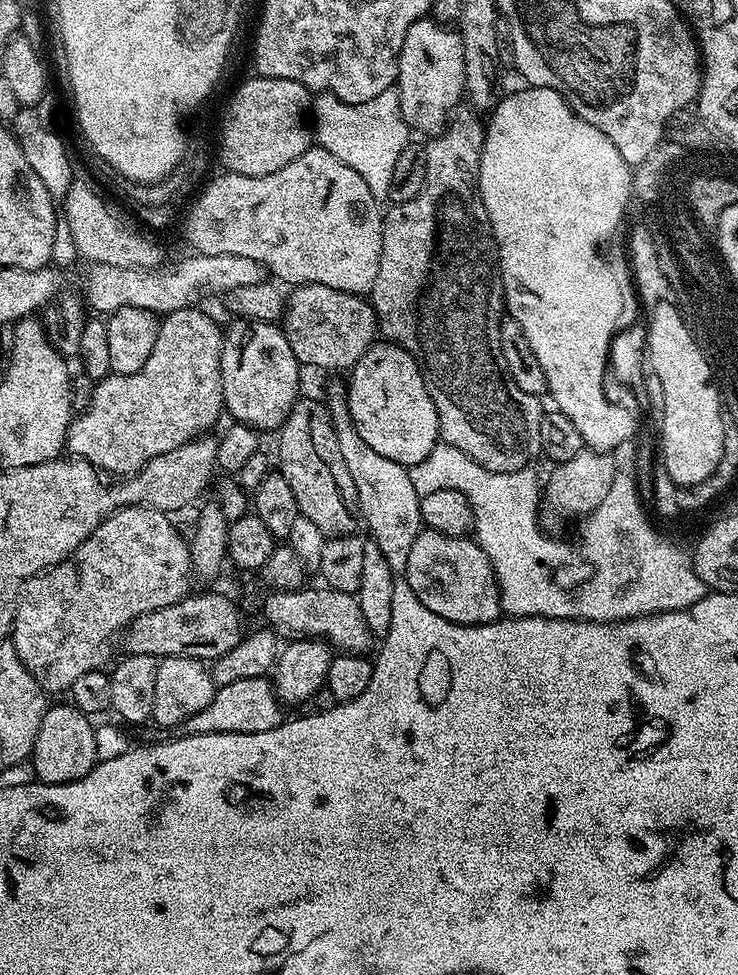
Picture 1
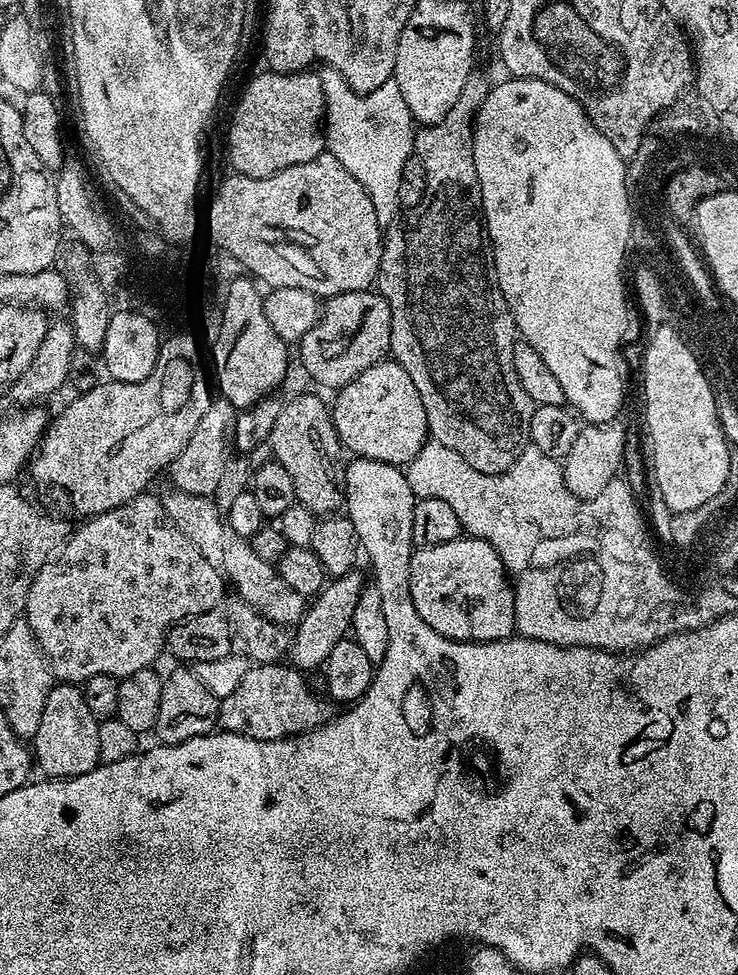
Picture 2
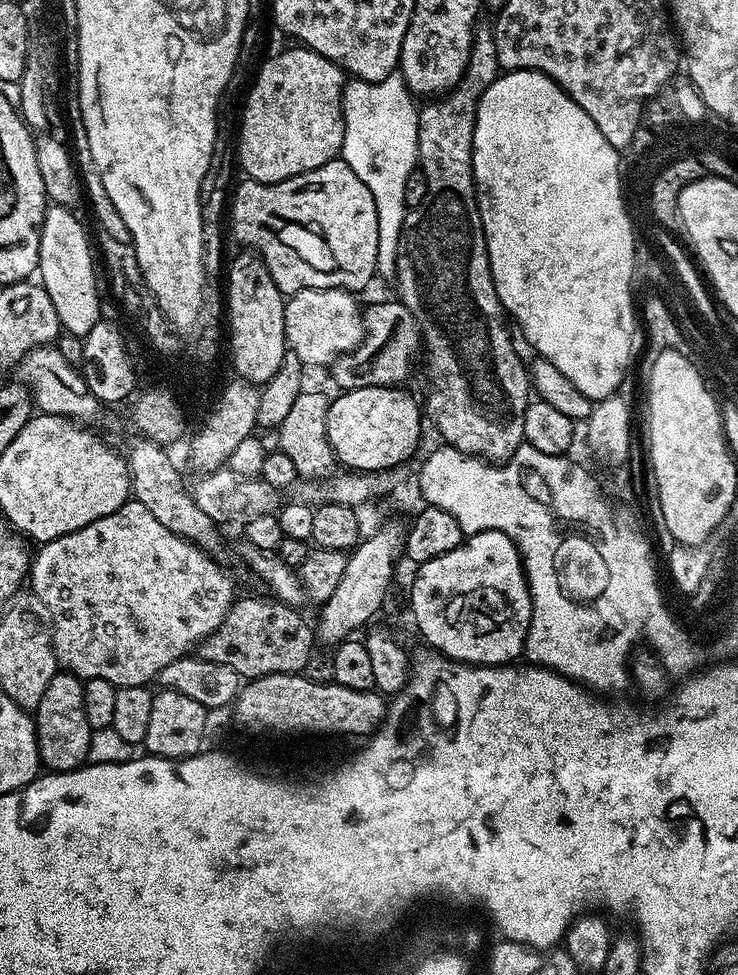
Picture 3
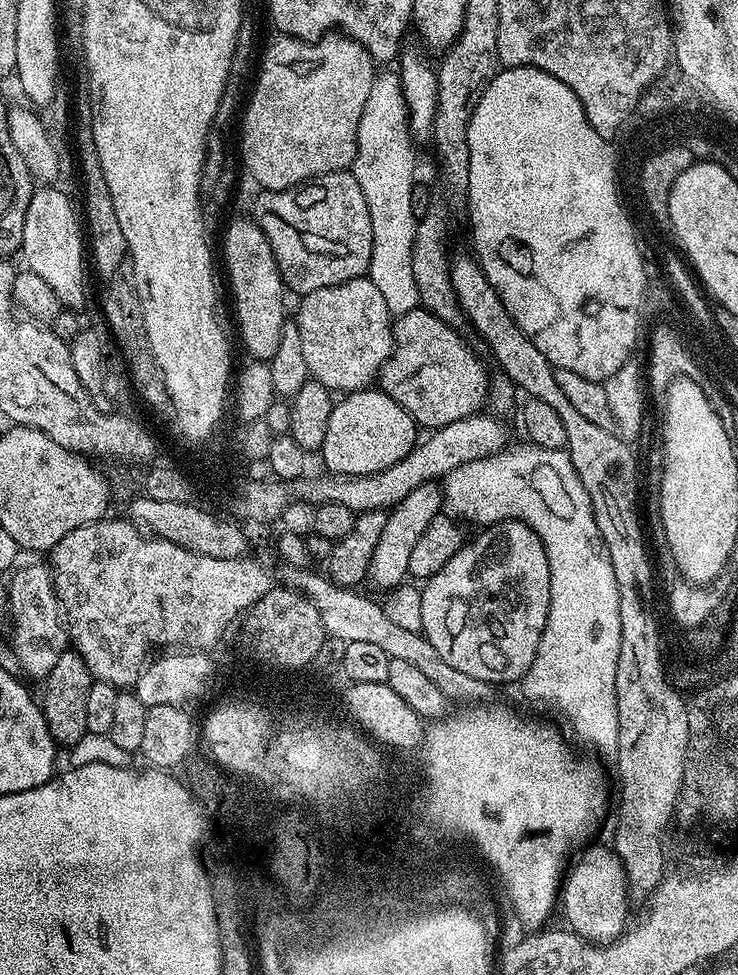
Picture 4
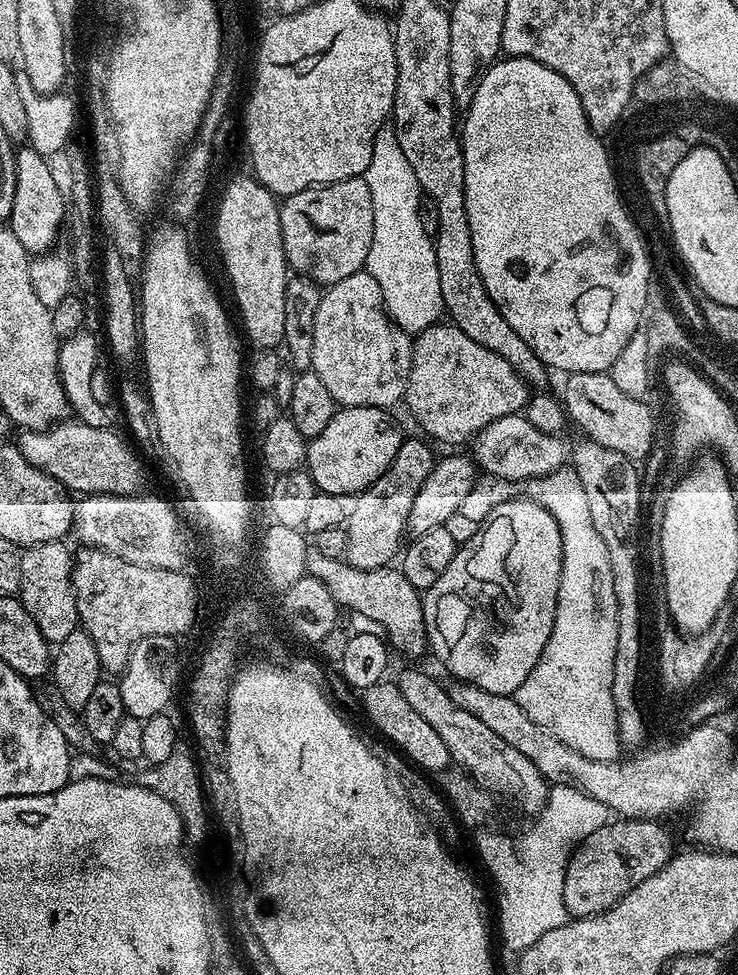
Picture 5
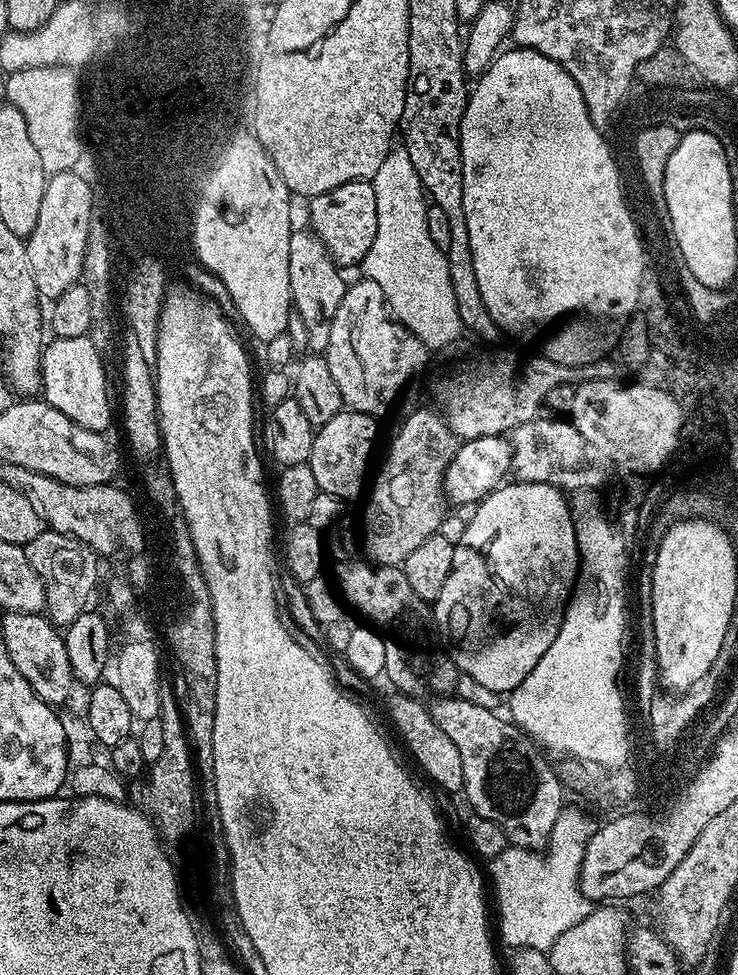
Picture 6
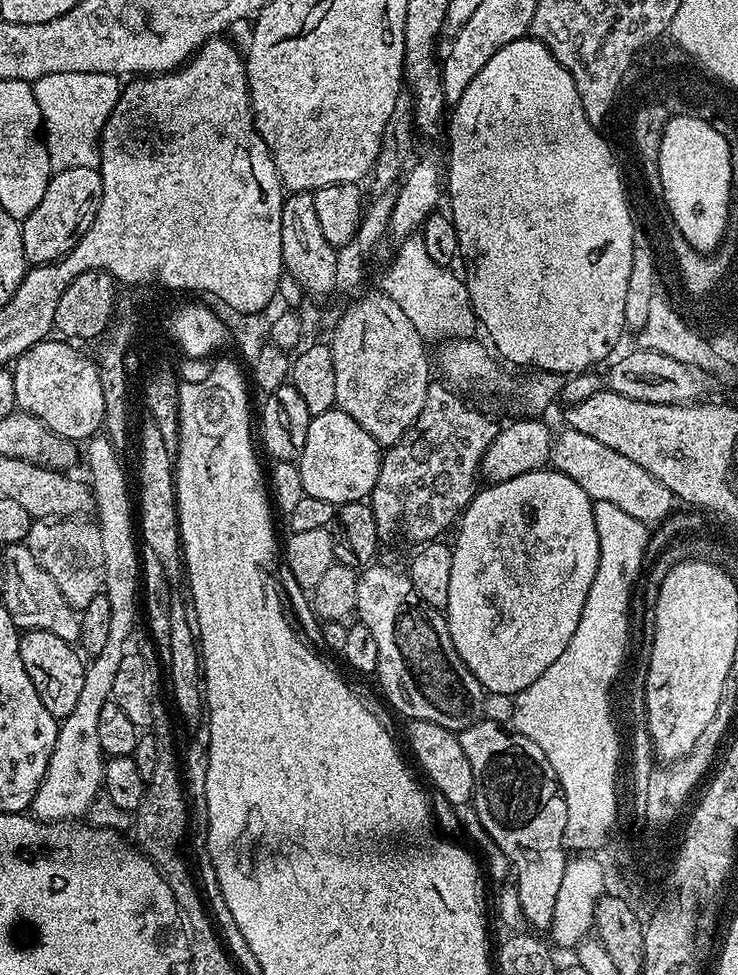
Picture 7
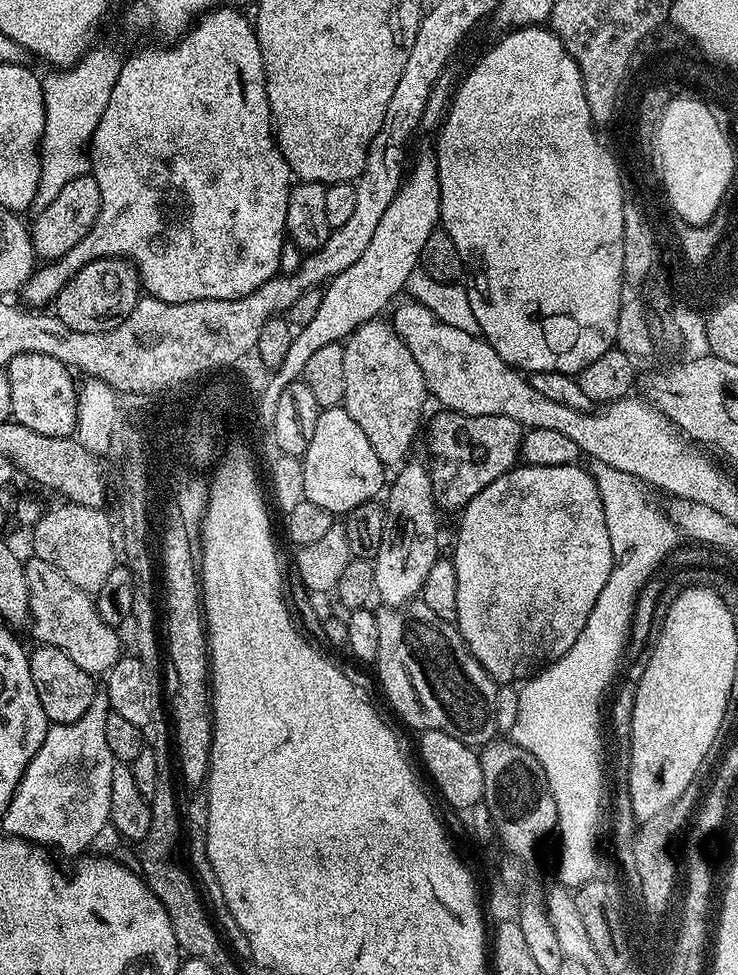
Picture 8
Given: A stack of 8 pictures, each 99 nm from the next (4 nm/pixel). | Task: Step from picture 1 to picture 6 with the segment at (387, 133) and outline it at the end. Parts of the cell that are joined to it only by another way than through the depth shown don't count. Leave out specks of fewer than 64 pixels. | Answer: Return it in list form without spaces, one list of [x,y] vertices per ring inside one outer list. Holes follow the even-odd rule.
[[[403,146],[388,149],[382,166],[373,174],[374,202],[378,208],[378,230],[362,261],[363,275],[382,286],[388,311],[421,340],[425,349],[440,348],[462,333],[458,302],[450,286],[450,266],[445,249],[434,246],[426,230],[429,205],[426,193]]]

